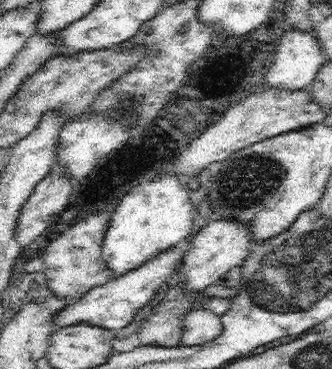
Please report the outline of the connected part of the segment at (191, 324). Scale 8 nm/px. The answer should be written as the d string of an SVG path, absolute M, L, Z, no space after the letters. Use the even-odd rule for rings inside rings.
M206 307L192 310L183 320L181 344L184 346L200 346L222 334L221 317Z

